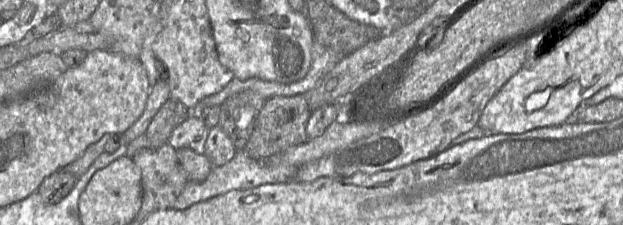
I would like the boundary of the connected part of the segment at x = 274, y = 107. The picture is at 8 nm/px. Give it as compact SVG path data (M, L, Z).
M305 95L267 99L244 150L253 159L265 159L305 143L309 139L306 129L310 113Z

